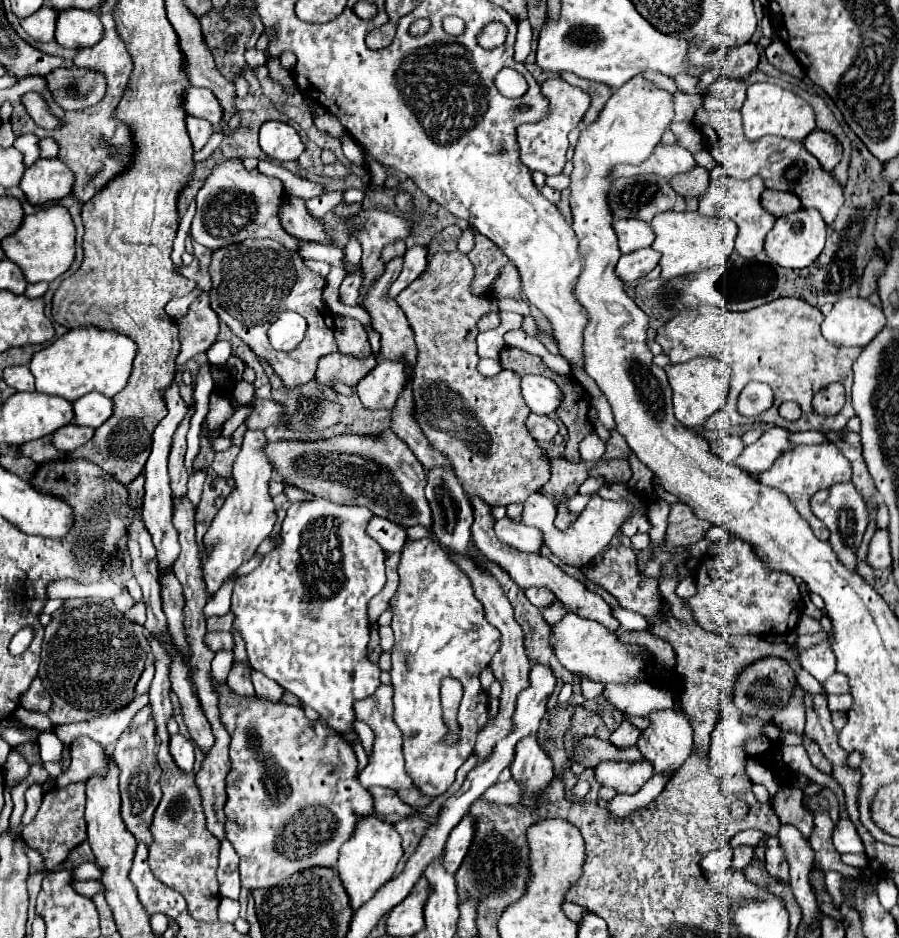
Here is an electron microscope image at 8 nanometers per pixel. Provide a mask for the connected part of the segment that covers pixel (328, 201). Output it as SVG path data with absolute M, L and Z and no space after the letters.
M334 191L334 193L322 193L318 197L312 197L306 201L306 207L308 211L314 215L314 217L324 217L328 211L332 211L342 199L342 193L340 191Z

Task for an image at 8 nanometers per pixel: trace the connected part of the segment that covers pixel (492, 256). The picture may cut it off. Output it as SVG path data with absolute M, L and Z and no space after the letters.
M474 231L474 235L476 235L476 245L468 253L468 259L474 265L472 291L478 297L486 297L492 295L492 283L500 275L500 271L510 263L510 259L490 239L478 235L478 231Z

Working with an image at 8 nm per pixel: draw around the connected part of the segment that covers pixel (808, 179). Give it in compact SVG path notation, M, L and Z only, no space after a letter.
M674 93L674 121L694 123L706 137L712 157L726 169L726 175L736 179L748 179L752 175L760 175L768 189L790 191L796 193L802 201L802 207L814 207L822 213L822 219L830 225L838 215L838 209L844 203L844 193L840 183L818 165L818 159L812 157L804 149L800 141L780 139L780 137L762 137L758 141L750 141L742 131L742 115L740 111L706 111L700 95Z

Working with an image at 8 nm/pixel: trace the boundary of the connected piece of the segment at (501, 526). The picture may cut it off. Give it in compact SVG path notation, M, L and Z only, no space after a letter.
M508 517L494 521L494 533L502 543L506 543L518 551L536 553L542 545L542 533L536 527L526 527L522 523L514 523Z

